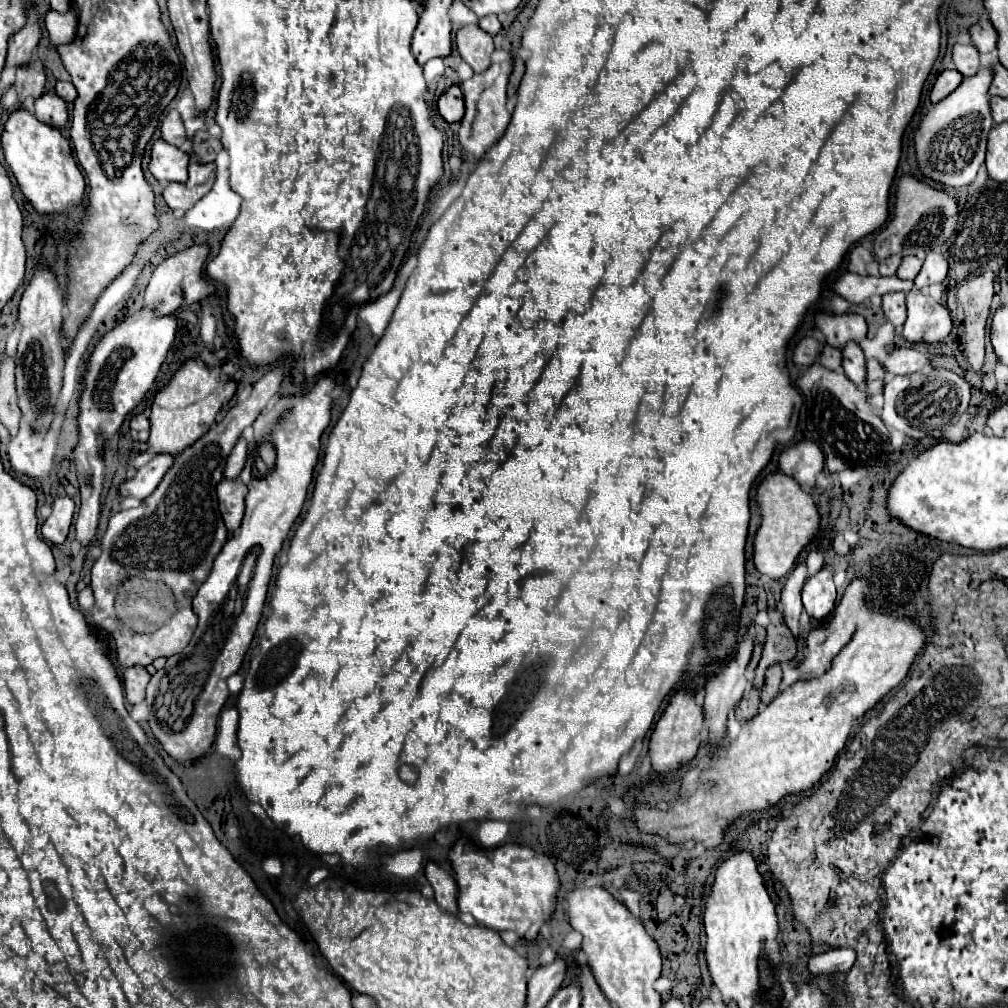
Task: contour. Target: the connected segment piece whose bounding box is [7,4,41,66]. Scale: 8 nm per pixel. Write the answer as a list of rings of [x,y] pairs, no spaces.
[[[27,4],[27,22],[25,26],[9,38],[9,54],[7,66],[23,66],[31,60],[35,46],[41,40],[41,26],[39,26],[39,12],[35,4]]]

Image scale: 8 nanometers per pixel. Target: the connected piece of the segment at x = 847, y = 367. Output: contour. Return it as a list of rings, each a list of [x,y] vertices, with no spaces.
[[[849,342],[843,346],[841,354],[843,354],[845,376],[849,376],[849,380],[853,380],[853,384],[857,384],[857,388],[865,390],[865,356],[863,356],[863,350],[859,348],[859,344]]]

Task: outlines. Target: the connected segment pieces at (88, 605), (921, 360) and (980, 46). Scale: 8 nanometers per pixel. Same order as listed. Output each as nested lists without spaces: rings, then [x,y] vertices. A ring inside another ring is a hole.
[[[85,586],[85,588],[79,592],[77,600],[79,600],[79,606],[81,606],[83,612],[89,612],[89,610],[93,608],[93,604],[95,604],[95,598],[93,598],[93,592],[91,592],[89,586]]]
[[[895,348],[881,360],[881,366],[889,374],[913,374],[921,370],[929,370],[929,354],[915,352],[911,348]]]
[[[981,18],[977,24],[973,24],[969,28],[969,34],[971,34],[973,46],[979,50],[979,54],[989,54],[997,48],[997,32],[987,18]]]

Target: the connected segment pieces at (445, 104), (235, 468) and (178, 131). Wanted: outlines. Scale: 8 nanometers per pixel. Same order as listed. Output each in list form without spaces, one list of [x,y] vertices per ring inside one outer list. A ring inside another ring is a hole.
[[[451,86],[441,98],[439,98],[439,114],[443,116],[445,122],[459,122],[465,114],[465,102],[463,102],[463,94],[459,90],[459,86]]]
[[[241,436],[241,438],[237,440],[237,444],[233,446],[229,458],[227,458],[223,476],[225,476],[225,478],[237,478],[239,472],[243,470],[243,466],[245,466],[245,458],[247,458],[247,442],[245,442],[245,438]]]
[[[171,110],[167,114],[167,118],[161,124],[161,136],[165,142],[173,144],[173,146],[181,146],[183,142],[187,142],[187,134],[185,134],[185,126],[183,120],[179,116],[177,110]]]

